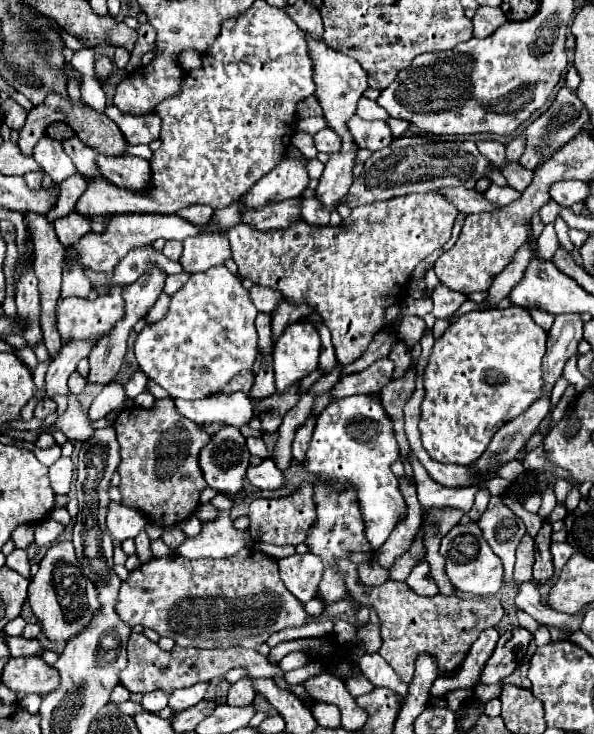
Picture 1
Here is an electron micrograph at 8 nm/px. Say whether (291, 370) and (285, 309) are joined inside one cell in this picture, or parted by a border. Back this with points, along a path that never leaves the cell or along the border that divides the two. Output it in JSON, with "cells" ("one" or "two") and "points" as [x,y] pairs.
{"cells":"two","points":[[273,344],[284,334],[284,331],[287,330],[289,326],[293,326],[293,324],[302,321]]}

